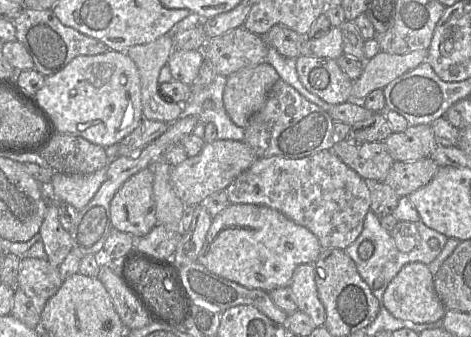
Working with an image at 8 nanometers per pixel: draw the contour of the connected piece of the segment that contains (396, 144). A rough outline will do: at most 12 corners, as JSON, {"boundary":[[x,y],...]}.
{"boundary":[[430,124],[409,125],[384,143],[395,162],[429,158]]}

